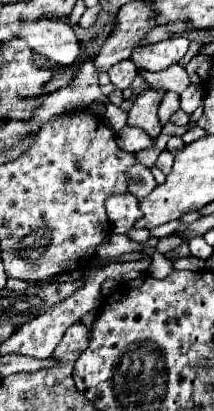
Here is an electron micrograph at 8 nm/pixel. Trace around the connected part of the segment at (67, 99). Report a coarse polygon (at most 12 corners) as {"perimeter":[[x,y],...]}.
{"perimeter":[[84,63],[72,85],[48,95],[24,121],[34,135],[52,115],[106,101],[94,65]]}

